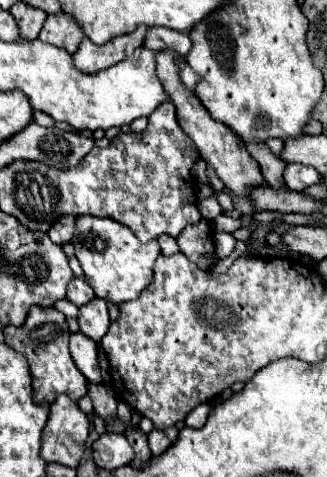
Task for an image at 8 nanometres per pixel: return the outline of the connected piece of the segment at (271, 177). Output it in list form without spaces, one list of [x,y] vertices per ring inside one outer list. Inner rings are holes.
[[[247,144],[249,154],[257,160],[261,174],[265,178],[265,182],[273,188],[285,188],[283,182],[283,170],[285,170],[285,162],[275,156],[267,144]]]

